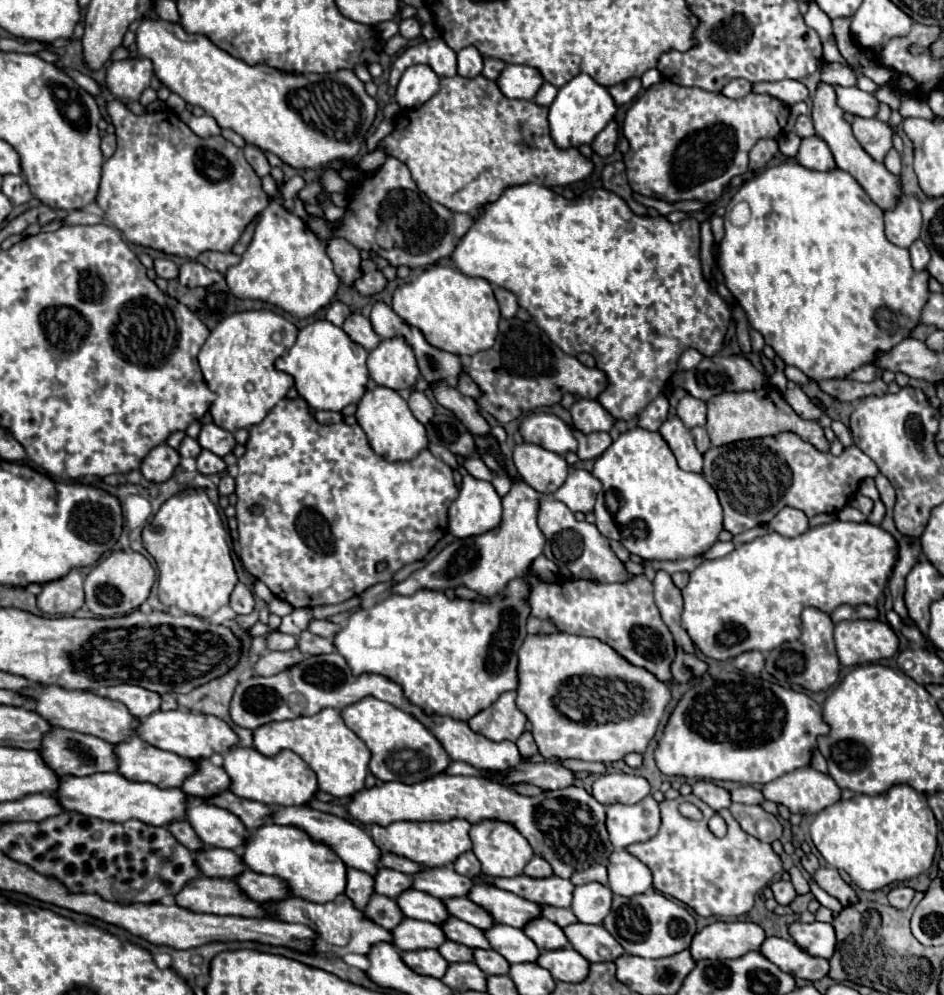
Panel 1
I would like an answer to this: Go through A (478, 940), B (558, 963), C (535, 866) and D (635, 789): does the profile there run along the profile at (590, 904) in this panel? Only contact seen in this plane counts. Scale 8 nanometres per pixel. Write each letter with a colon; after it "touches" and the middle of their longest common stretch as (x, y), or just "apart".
A: apart
B: apart
C: apart
D: apart

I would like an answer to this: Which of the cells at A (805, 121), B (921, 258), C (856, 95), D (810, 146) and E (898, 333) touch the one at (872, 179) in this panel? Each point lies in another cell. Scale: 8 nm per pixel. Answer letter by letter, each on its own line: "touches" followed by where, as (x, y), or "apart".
A: touches (813, 122)
B: apart
C: touches (835, 98)
D: touches (829, 147)
E: touches (862, 188)

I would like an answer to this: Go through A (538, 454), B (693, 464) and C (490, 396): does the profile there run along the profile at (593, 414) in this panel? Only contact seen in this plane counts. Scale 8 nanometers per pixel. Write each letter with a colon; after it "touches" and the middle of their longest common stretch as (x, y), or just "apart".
A: apart
B: apart
C: touches (587, 398)

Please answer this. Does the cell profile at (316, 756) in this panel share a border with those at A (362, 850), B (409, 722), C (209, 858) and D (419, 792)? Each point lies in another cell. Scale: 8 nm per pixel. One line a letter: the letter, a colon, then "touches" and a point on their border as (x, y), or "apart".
A: apart
B: touches (359, 737)
C: apart
D: touches (358, 791)

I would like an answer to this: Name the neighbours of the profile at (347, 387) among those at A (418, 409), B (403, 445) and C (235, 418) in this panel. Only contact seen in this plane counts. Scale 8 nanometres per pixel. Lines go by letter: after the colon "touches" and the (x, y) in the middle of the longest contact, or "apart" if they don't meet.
A: apart
B: touches (363, 394)
C: touches (284, 355)

